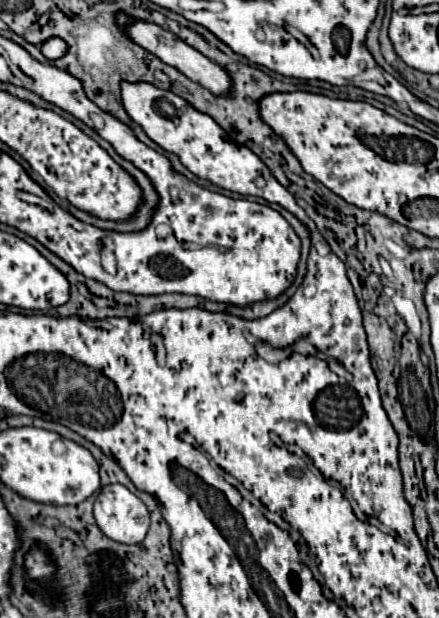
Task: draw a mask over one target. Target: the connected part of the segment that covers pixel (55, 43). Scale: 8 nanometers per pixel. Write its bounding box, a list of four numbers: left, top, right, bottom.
[40,38,66,60]

